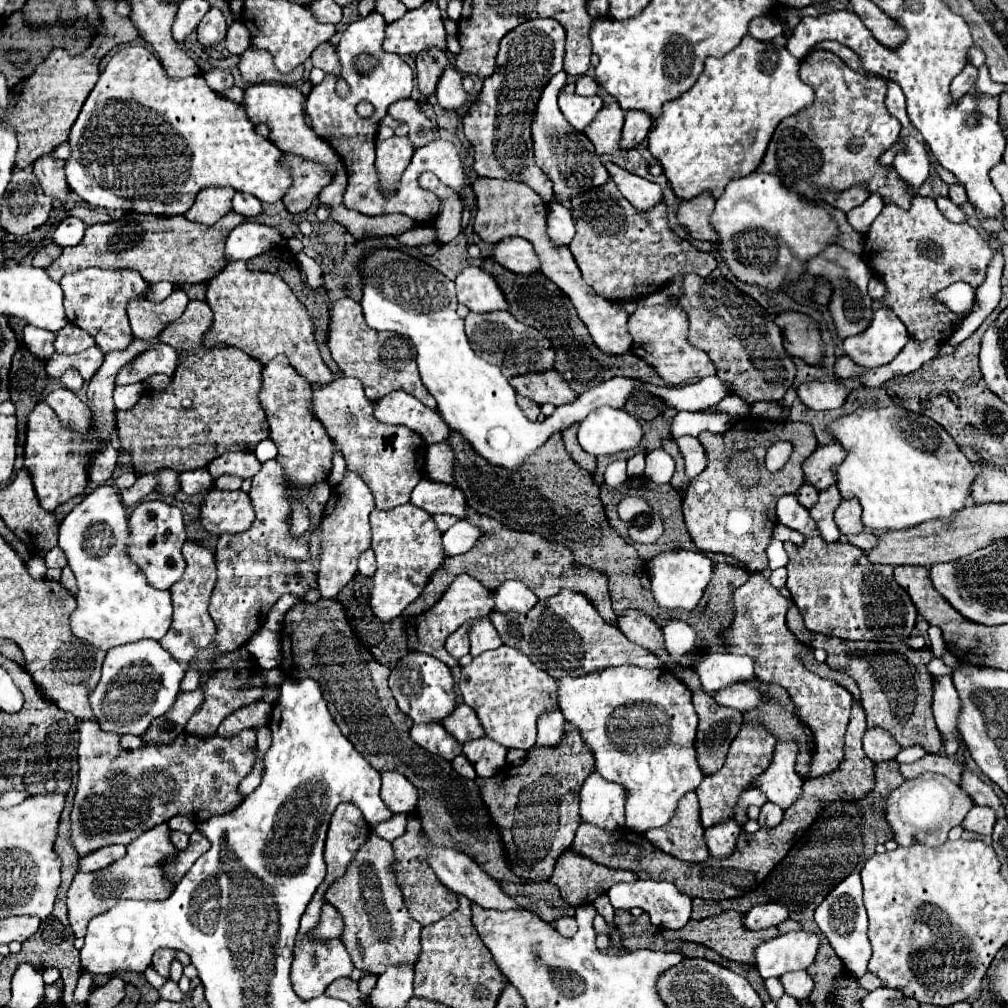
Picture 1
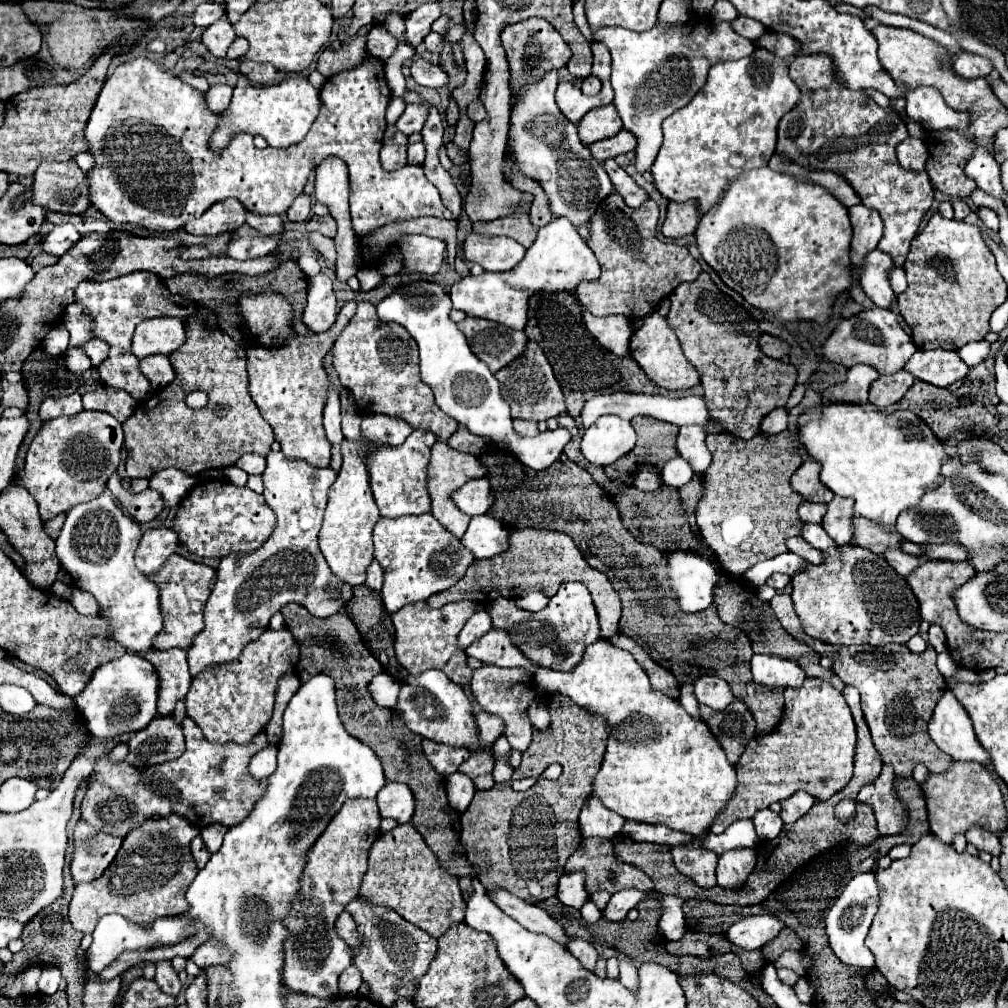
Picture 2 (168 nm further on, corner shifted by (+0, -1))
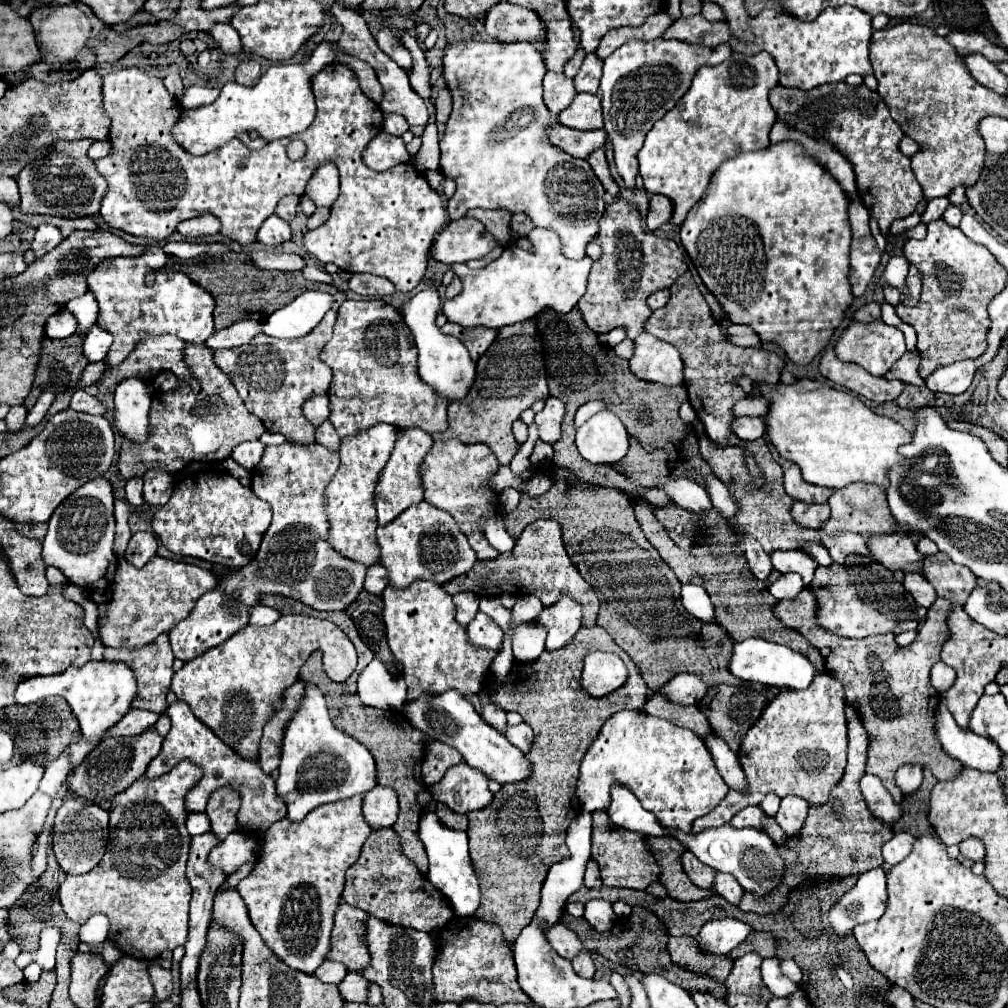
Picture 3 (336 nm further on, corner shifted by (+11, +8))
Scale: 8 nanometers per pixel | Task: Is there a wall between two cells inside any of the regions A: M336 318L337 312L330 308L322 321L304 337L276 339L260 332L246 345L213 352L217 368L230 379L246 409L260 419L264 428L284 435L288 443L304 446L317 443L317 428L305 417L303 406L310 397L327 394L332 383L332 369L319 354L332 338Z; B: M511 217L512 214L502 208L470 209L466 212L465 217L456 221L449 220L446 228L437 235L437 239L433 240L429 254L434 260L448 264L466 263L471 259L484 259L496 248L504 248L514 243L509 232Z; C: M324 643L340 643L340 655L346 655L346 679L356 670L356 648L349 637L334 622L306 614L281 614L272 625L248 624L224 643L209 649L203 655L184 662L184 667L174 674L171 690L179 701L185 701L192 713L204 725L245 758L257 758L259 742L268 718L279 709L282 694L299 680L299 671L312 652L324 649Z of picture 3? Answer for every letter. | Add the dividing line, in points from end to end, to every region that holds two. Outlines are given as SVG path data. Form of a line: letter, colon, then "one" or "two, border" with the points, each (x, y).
A: one
B: two, border (465, 216), (479, 220), (503, 247)
C: one

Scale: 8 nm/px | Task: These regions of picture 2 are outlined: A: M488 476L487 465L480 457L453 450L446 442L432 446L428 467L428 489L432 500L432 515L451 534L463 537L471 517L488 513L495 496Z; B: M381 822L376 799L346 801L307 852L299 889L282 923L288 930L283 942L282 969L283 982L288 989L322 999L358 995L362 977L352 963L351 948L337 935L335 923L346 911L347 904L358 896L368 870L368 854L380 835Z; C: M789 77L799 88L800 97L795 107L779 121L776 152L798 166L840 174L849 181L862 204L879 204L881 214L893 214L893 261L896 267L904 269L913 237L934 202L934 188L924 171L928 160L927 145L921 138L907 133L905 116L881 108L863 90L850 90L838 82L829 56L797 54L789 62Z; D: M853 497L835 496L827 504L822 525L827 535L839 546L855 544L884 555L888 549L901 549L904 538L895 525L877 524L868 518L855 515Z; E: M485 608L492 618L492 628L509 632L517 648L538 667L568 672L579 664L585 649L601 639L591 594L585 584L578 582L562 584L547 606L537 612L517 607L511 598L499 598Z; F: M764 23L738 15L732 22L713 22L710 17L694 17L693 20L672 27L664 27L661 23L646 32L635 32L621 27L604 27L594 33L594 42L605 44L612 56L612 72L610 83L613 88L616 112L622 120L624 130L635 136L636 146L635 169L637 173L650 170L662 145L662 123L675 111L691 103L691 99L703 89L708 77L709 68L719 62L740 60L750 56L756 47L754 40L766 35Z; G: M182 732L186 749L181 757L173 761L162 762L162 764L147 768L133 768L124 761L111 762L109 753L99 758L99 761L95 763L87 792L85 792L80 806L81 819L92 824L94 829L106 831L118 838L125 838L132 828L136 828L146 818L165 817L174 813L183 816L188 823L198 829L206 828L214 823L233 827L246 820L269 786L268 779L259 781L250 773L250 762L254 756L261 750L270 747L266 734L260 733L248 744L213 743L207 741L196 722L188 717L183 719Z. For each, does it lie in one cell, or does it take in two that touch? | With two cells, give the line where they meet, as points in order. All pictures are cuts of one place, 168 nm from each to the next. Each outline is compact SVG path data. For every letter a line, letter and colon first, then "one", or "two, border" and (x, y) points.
A: two, border (485, 477), (469, 479), (451, 495), (452, 500), (470, 517)
B: two, border (352, 963), (337, 978), (339, 994)
C: two, border (909, 136), (895, 149), (897, 161), (906, 169), (923, 171)
D: two, border (856, 515), (852, 522), (854, 543)
E: one
F: two, border (730, 22), (730, 27), (734, 31), (752, 41)
G: one

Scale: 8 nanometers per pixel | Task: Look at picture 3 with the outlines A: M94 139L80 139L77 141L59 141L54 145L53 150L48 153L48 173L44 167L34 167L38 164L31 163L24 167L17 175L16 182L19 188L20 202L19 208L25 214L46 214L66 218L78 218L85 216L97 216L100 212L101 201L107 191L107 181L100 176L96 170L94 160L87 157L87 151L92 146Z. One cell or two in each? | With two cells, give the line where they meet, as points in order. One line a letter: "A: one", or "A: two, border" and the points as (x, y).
A: one

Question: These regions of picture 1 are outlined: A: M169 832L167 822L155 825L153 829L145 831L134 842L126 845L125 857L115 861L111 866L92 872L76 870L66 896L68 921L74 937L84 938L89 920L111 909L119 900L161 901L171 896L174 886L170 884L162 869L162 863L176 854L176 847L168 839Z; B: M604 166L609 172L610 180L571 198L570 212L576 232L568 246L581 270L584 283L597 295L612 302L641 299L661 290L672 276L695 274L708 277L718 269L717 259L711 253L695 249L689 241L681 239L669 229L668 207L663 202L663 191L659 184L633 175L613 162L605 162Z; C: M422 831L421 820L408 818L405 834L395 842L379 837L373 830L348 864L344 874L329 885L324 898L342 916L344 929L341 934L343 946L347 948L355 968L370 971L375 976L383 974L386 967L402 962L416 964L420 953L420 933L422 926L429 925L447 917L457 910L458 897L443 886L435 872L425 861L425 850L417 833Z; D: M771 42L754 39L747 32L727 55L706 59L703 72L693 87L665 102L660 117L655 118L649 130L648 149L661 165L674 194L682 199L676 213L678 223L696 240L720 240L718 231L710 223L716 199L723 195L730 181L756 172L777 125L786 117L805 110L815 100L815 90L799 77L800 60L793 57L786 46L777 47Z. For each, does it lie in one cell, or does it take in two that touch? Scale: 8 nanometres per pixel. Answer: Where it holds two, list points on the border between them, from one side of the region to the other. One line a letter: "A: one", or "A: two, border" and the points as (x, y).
A: one
B: two, border (610, 180), (615, 184), (620, 194), (640, 212), (645, 212), (659, 202), (662, 202)
C: two, border (392, 842), (396, 883), (402, 890), (408, 913), (422, 925)
D: two, border (715, 199), (708, 191), (704, 191), (696, 196), (682, 200)

